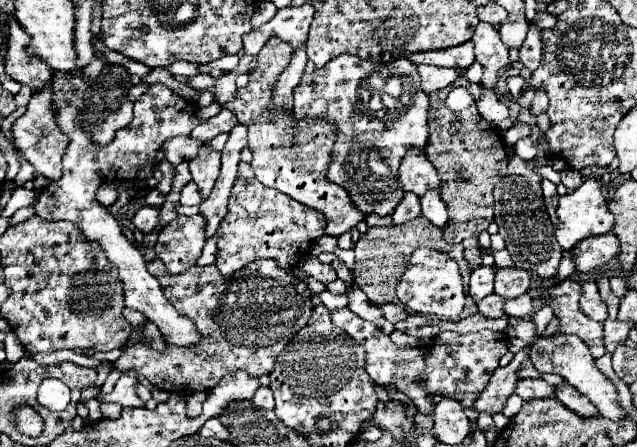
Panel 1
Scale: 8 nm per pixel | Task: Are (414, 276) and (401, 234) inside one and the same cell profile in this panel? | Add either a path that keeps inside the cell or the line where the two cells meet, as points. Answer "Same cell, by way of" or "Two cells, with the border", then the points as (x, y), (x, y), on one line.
Two cells, with the border (403, 305), (396, 295), (396, 287), (409, 266), (413, 251), (419, 245), (424, 245), (436, 251), (447, 252), (450, 257), (457, 261), (467, 296)

